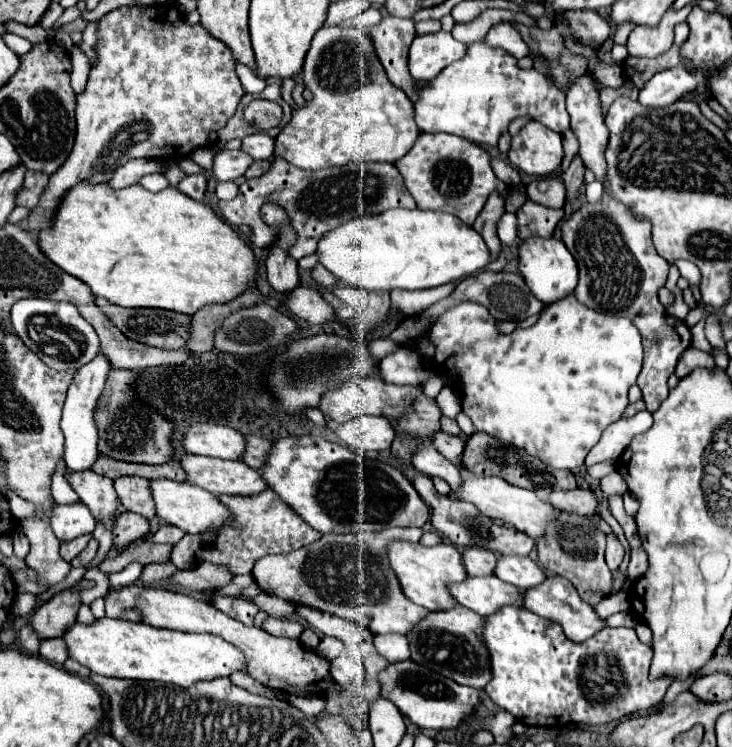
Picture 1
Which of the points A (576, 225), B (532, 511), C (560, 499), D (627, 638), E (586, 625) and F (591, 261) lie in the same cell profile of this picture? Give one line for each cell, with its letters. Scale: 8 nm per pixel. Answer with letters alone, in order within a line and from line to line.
A F
B
C
D
E

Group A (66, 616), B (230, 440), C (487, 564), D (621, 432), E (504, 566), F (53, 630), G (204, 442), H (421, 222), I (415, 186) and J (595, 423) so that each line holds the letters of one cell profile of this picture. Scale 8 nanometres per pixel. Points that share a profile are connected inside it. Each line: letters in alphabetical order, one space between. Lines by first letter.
A F
B G
C
D
E
H
I
J

